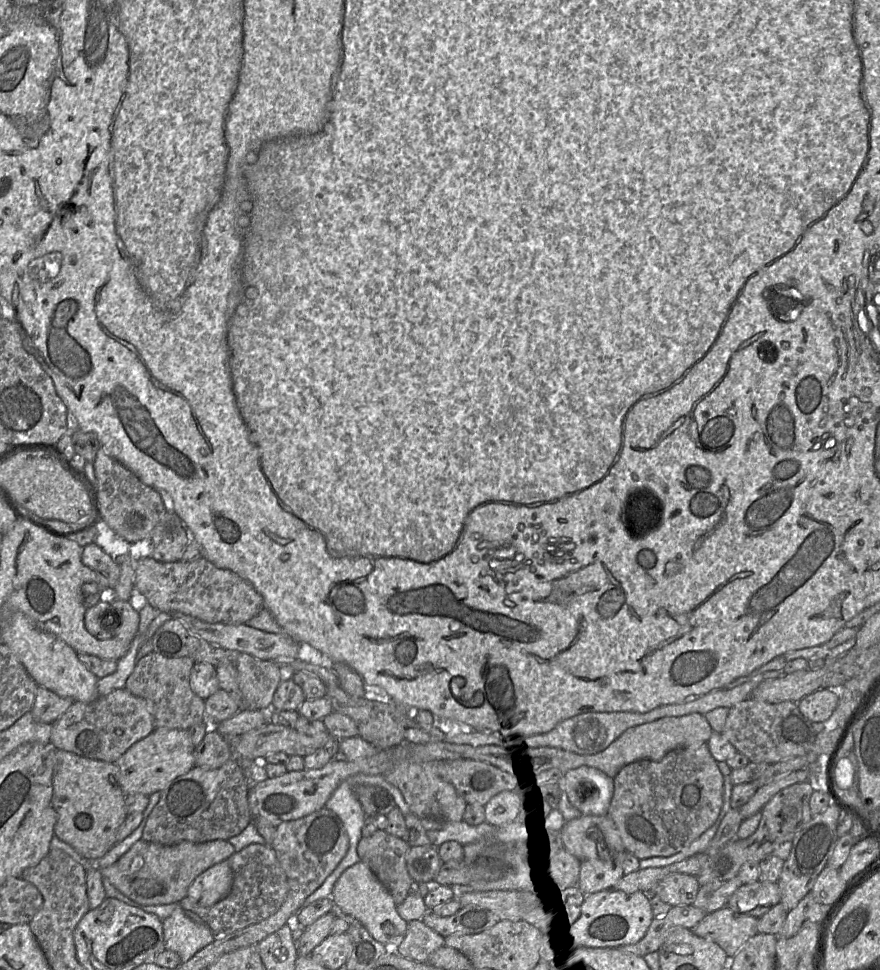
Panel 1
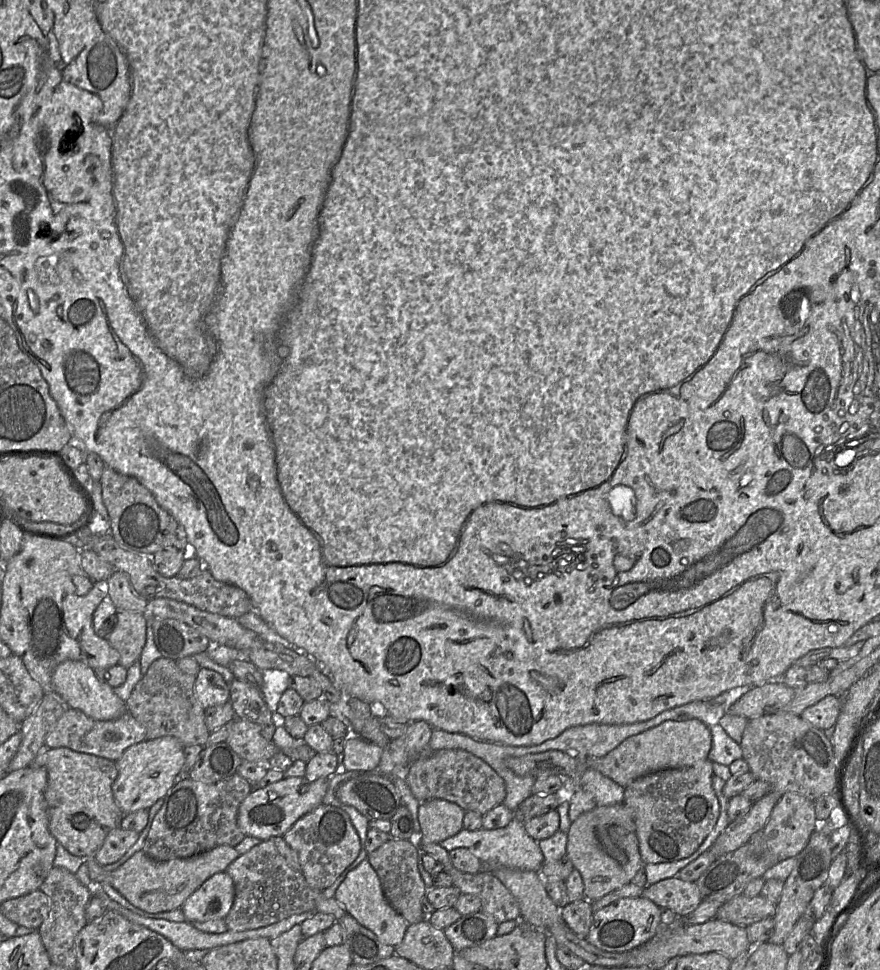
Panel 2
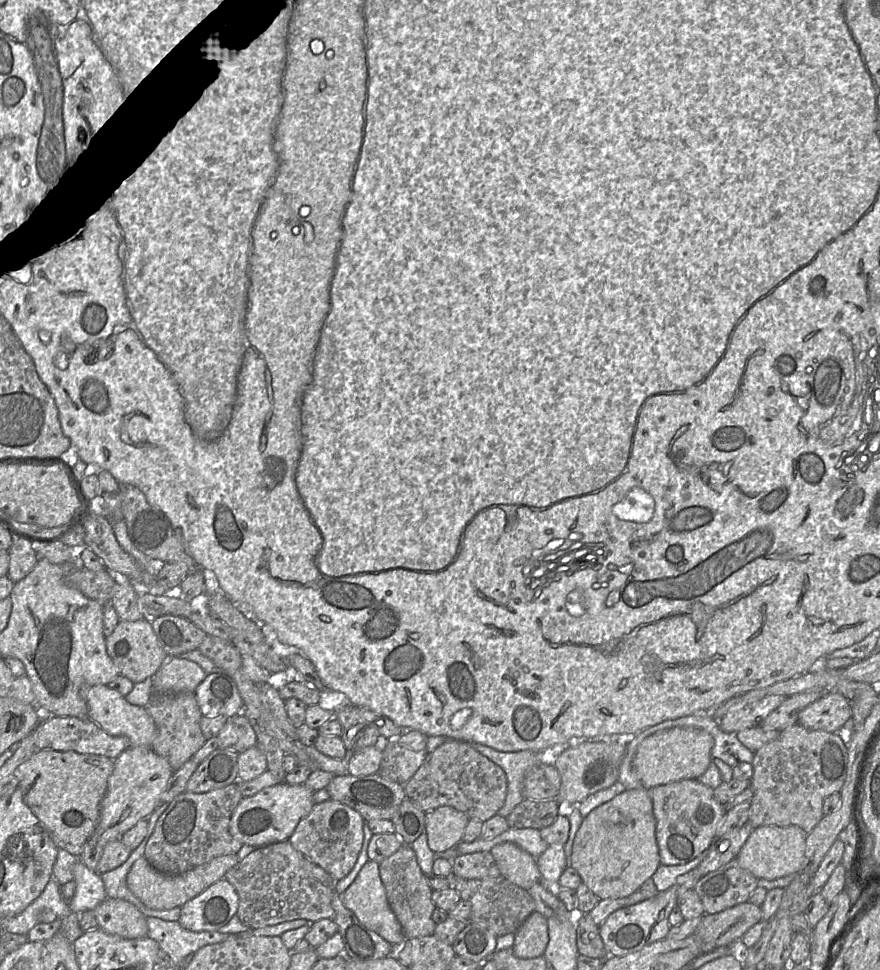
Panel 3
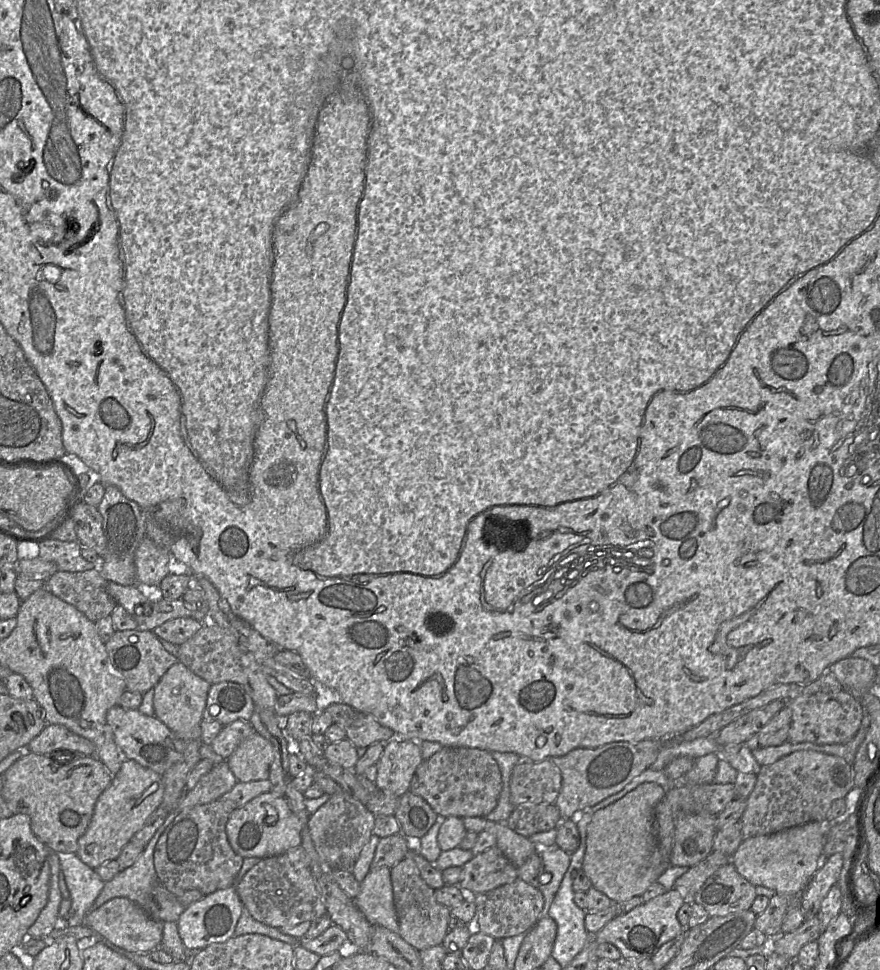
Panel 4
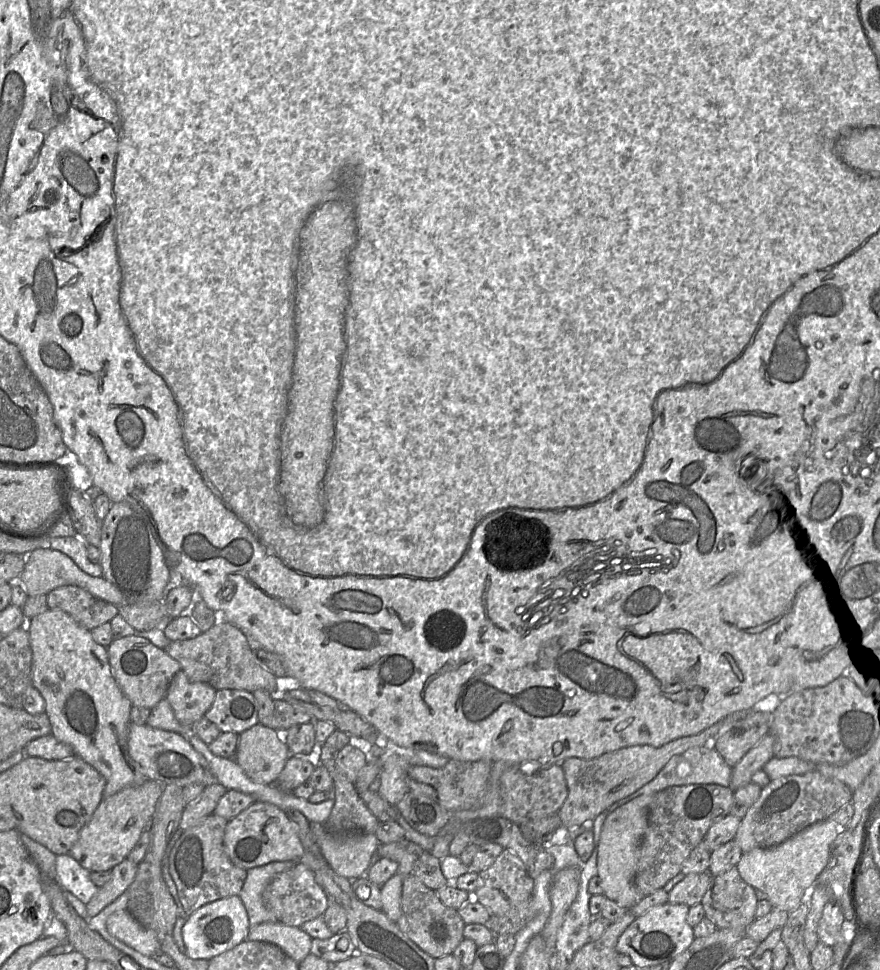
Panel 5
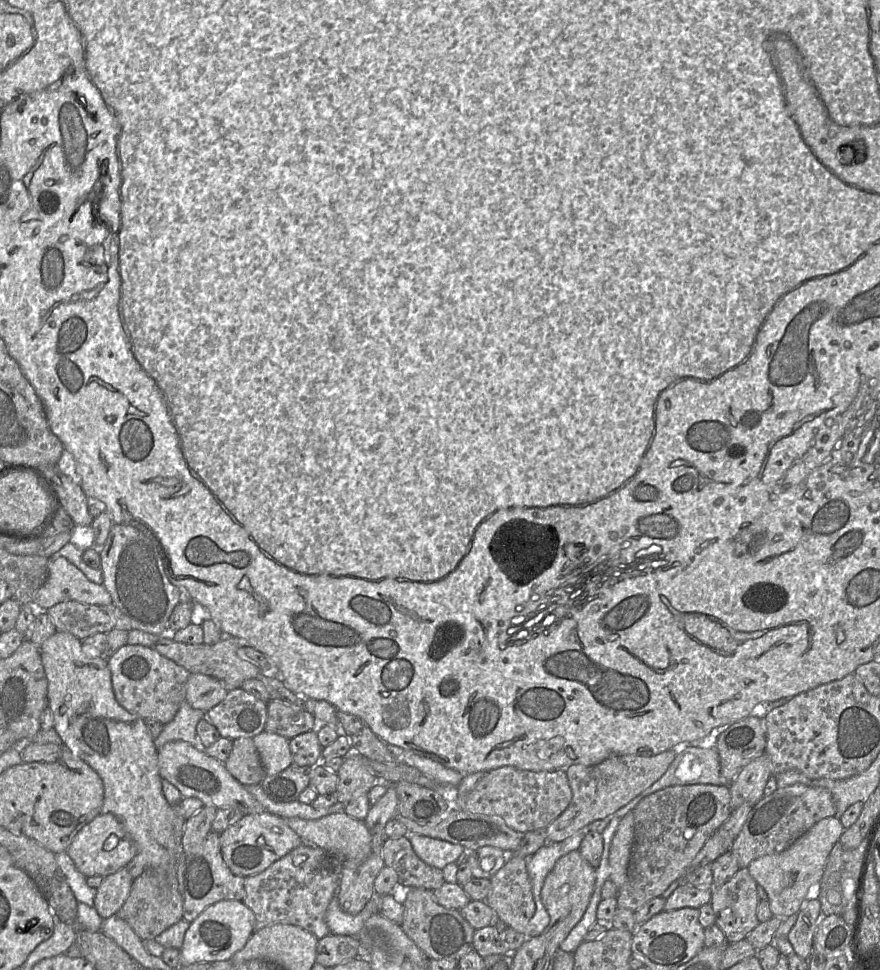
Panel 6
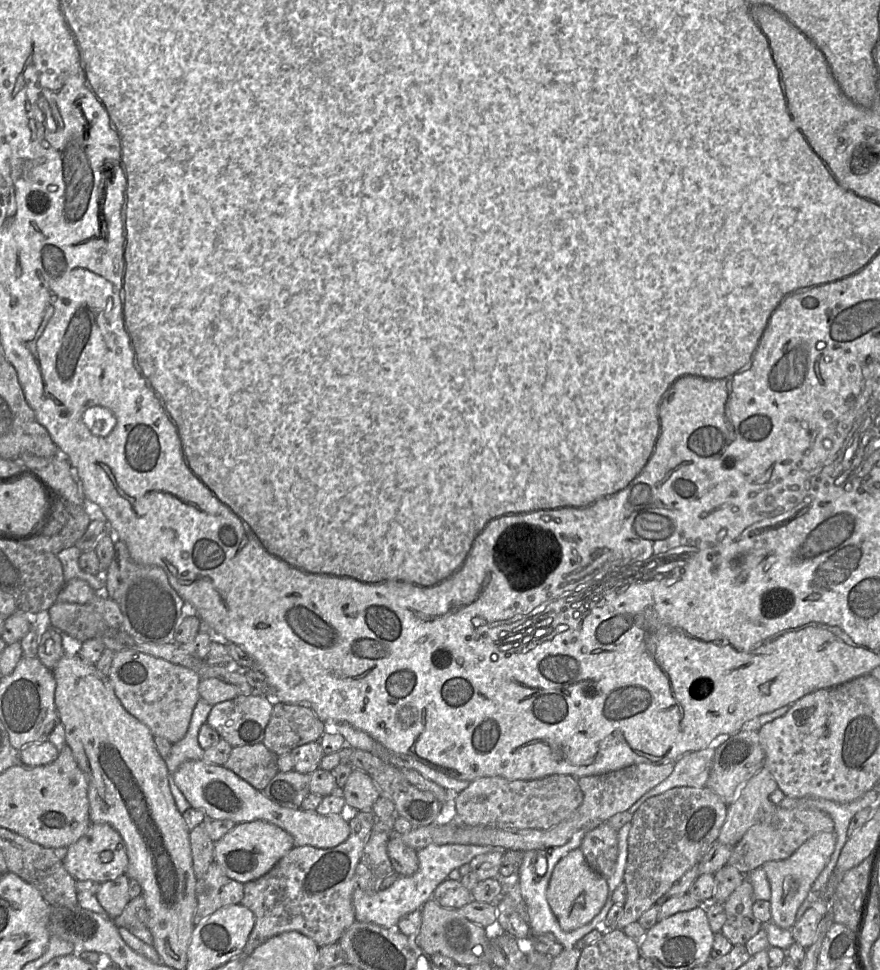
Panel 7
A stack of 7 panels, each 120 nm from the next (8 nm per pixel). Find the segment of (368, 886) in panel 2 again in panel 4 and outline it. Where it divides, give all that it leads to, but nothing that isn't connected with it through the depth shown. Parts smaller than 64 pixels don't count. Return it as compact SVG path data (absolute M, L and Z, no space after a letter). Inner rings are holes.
M370 869L361 882L360 892L353 902L371 925L382 926L398 933L399 924L393 901L390 869Z

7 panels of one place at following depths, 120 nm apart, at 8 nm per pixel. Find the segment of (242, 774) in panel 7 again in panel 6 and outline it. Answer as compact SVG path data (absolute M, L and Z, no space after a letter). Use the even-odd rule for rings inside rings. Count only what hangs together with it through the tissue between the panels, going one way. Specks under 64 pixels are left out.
M251 738L233 740L231 753L223 764L243 785L261 784L266 776L259 753Z

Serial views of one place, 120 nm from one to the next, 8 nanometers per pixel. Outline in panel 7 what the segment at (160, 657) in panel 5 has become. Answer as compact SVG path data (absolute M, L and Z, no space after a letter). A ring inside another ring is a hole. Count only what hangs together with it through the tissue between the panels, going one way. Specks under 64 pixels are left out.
M124 649L115 652L108 677L122 706L146 725L153 736L163 737L171 744L185 736L193 710L200 699L198 685L201 678L194 670L146 653Z

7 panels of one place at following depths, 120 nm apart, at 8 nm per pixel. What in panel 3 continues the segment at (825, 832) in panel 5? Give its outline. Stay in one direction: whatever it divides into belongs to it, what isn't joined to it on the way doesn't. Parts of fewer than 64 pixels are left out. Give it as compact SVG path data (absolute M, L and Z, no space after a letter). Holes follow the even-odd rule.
M763 826L754 829L736 859L757 879L775 880L803 870L807 833L799 826Z

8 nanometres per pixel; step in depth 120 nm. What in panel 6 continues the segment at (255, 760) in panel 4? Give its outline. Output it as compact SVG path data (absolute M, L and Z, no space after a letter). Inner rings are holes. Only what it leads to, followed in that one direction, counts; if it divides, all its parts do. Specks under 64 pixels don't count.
M262 731L252 739L266 775L278 774L293 763L287 738Z

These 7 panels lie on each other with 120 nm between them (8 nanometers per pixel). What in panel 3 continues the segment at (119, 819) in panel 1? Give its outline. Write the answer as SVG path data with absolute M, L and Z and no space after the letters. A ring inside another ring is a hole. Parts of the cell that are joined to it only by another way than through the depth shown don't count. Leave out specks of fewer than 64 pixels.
M37 749L17 769L18 787L58 849L79 857L93 834L100 815L100 803L113 773L115 759L75 751Z

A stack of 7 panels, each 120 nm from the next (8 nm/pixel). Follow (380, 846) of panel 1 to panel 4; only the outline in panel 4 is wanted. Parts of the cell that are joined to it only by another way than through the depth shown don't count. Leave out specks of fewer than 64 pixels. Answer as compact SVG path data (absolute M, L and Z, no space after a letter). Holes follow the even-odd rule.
M405 857L390 870L399 936L418 951L441 945L449 932L450 909L436 901L434 889L421 878L412 859Z

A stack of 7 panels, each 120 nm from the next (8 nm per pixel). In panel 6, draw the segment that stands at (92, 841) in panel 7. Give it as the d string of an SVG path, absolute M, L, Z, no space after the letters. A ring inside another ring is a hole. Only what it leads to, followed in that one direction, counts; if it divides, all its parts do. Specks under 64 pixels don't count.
M100 813L76 834L66 852L76 868L86 877L106 877L126 867L137 854L137 849L115 815Z

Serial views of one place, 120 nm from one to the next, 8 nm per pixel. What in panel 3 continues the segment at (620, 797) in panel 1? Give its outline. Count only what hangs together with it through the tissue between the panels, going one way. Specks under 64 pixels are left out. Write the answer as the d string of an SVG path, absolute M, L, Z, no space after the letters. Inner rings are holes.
M681 780L648 789L656 819L656 841L661 865L681 865L710 847L725 807L714 797L713 789L698 780Z

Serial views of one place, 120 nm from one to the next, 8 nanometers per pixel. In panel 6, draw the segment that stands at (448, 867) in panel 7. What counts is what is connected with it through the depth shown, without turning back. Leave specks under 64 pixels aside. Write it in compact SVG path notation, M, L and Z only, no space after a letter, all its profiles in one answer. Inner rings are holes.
M409 832L406 836L409 838L414 852L422 861L441 870L449 863L456 863L466 852L462 846L444 840ZM338 886L326 911L325 918L330 934L357 937L365 922L372 915L379 913L381 896L374 893L364 908L358 914L352 915L340 908Z

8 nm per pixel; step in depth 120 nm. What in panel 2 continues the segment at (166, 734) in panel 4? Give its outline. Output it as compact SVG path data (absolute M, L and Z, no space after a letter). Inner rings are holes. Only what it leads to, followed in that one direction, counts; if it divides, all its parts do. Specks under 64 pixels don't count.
M67 660L60 663L53 671L51 683L53 691L66 707L78 709L94 720L115 720L128 712L126 702L114 693L112 687L100 680L91 667L81 661Z

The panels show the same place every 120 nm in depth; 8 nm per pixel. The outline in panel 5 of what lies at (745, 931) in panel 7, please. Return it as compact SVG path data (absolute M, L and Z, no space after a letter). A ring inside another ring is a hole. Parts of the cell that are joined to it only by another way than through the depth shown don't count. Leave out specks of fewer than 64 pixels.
M736 867L712 878L701 905L718 929L746 929L756 918L758 898Z

